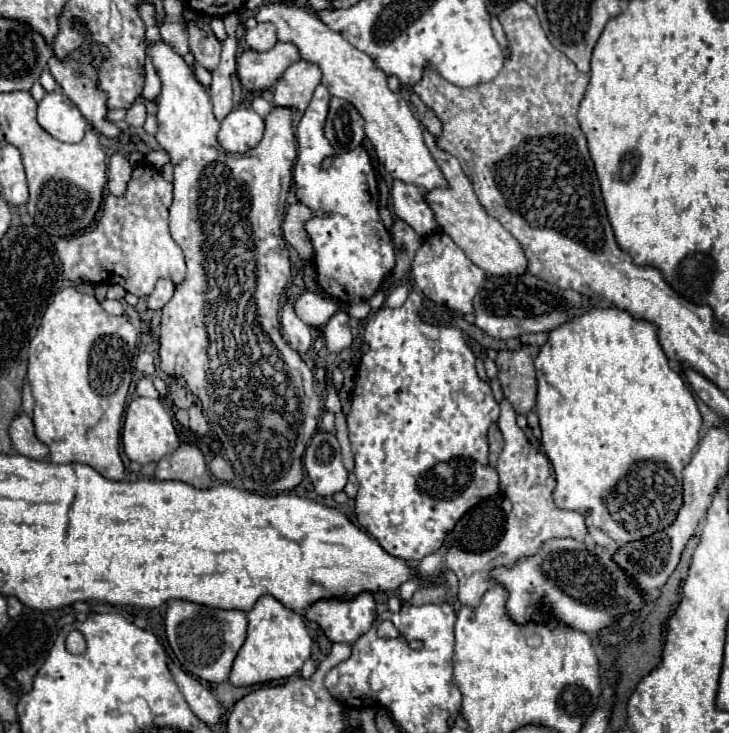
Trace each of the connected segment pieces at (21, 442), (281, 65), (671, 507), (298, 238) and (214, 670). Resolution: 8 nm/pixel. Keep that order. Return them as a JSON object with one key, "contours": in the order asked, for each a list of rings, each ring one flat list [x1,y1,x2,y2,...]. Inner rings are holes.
{"contours":[[[20,411,10,423,10,437,16,453,38,461,48,457,48,447,36,439,32,419,24,411]],[[276,43,264,53,246,49,236,57,236,75,246,91,258,93,270,89,298,59,298,49,292,43]],[[592,307,584,315,574,317,548,333,548,341,542,345,538,357,534,359,534,367,536,367,536,377,538,377,536,413,540,417,540,429,542,429,540,441,556,473,556,489,554,489,556,505,560,509,572,509,572,511,582,513,588,527,602,529,610,539,618,543,648,537,664,529,664,525,670,525,674,521,676,509,680,509,682,505,682,469,692,459,692,453,700,441,698,437,700,437,702,427,702,415,698,411,698,405,690,389,684,385,682,377,676,371,672,371,668,365,668,359,658,341,658,325,648,319,636,319,626,309]],[[294,203,294,205,288,207,286,217,284,217,284,225,282,225,284,239,288,243,292,243,294,249,300,251,298,255,302,261,308,261,313,258,312,241,310,241,306,229,304,229,304,225,306,225,308,219,316,216,325,217,327,213,322,210,312,211,304,203]],[[172,601,166,611,168,643,186,671,208,683,222,683,228,679,238,649,246,639,246,613,236,609,214,609,192,601]]]}

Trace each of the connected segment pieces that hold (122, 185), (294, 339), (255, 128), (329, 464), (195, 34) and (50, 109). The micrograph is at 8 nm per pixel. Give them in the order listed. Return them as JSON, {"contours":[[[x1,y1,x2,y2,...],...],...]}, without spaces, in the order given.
{"contours":[[[114,153,108,163,108,191,118,197,124,195,130,173,132,173,132,165,128,157,122,153]],[[290,297,282,307,282,317,280,317,282,335,294,351,308,351,312,347,312,333,310,333,310,327,298,319,294,311,294,303,296,303,296,297]],[[234,109,222,121,218,141,230,153,244,153,256,147,262,135,264,135,264,119,254,109]],[[318,431,304,455,306,473,318,495,334,495,344,489,348,473,342,465,340,443,334,433]],[[196,25,186,27,188,31,188,41,190,41,190,51,194,53,196,61,206,67,208,71,214,71,218,67,220,61,220,49,222,49,222,41,216,39,214,33,200,29]],[[46,93,38,103,38,123,54,139,64,143,80,143,88,129,80,109,62,93]]]}

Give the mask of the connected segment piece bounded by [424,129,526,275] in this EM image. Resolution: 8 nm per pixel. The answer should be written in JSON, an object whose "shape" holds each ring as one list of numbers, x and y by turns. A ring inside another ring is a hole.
{"shape":[[424,129,424,143,426,143,430,155,434,157,434,161,438,163,438,167,446,179,446,187,436,187,436,189,428,191,424,197,426,205,432,209,432,213,436,217,436,223,440,225,440,229,446,235,450,235,452,241,466,253,466,257,472,263,476,263,480,269,484,269,488,275,524,273,526,259,524,259,524,253,520,249,520,243,494,217,490,217,484,211,484,207,478,203,476,193,472,189,472,183,464,175,456,157,442,151,436,143,436,137,432,137,426,129]]}

